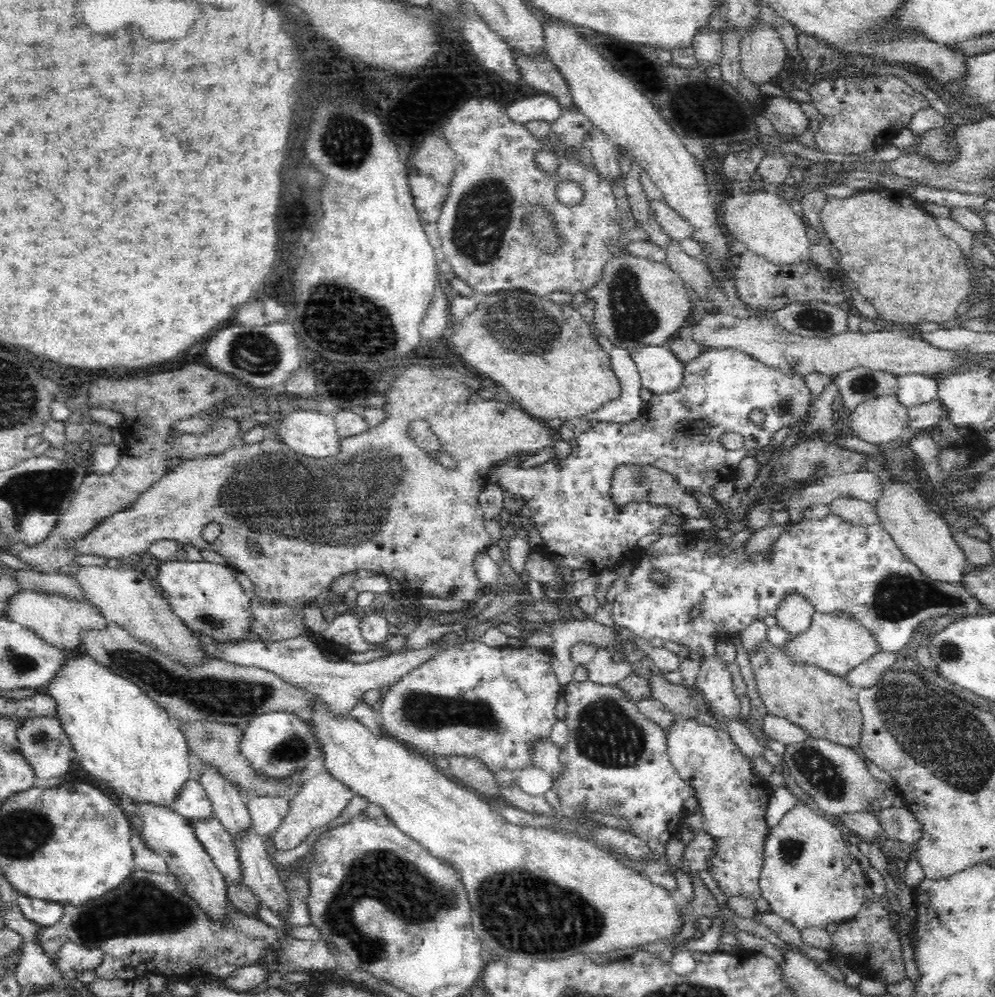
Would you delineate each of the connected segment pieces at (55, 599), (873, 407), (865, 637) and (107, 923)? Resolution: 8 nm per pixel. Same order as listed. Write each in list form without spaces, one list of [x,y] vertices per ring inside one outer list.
[[[22,589],[6,600],[4,619],[18,622],[30,628],[46,642],[62,648],[75,648],[81,644],[82,634],[94,630],[106,630],[108,622],[90,602],[70,599],[60,593],[42,593],[34,590]]]
[[[897,395],[873,398],[850,413],[848,435],[878,446],[894,443],[910,434],[908,411]]]
[[[815,612],[808,630],[794,636],[785,646],[785,651],[796,662],[819,666],[836,676],[846,677],[849,670],[872,658],[880,648],[872,631],[860,625],[854,619],[854,615],[844,612],[829,614]]]
[[[136,869],[112,895],[94,899],[82,906],[63,905],[61,919],[55,925],[40,926],[36,941],[40,943],[40,949],[59,964],[60,958],[57,956],[66,942],[104,951],[102,962],[91,969],[98,978],[135,980],[156,972],[171,978],[212,974],[225,979],[236,969],[260,960],[264,956],[264,948],[274,948],[278,938],[282,938],[277,927],[269,926],[254,915],[244,914],[231,904],[228,907],[230,910],[226,912],[226,918],[216,920],[202,910],[172,873],[158,874]]]

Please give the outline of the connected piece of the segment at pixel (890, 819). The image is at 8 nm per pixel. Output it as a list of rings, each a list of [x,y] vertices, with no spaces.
[[[890,807],[889,809],[880,811],[876,816],[878,819],[878,823],[880,823],[880,827],[882,829],[882,837],[886,837],[888,839],[895,839],[902,842],[914,843],[918,842],[920,838],[922,838],[920,821],[914,817],[914,814],[910,812],[910,809],[903,807]]]

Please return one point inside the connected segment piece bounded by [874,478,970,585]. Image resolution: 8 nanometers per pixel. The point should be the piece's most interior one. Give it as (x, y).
(921, 534)

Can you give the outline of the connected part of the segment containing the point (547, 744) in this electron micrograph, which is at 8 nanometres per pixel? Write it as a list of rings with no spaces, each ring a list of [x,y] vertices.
[[[540,736],[536,742],[530,744],[530,766],[548,771],[552,775],[552,782],[560,781],[565,773],[564,749],[556,745],[549,736]]]

